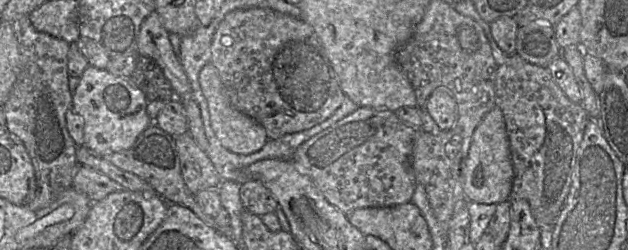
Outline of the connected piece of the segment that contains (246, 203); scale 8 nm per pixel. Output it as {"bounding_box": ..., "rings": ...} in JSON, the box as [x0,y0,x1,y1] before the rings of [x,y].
{"bounding_box":[240,179,278,217],"rings":[[[255,179],[240,184],[240,199],[244,209],[259,217],[273,213],[278,208],[272,192]]]}

